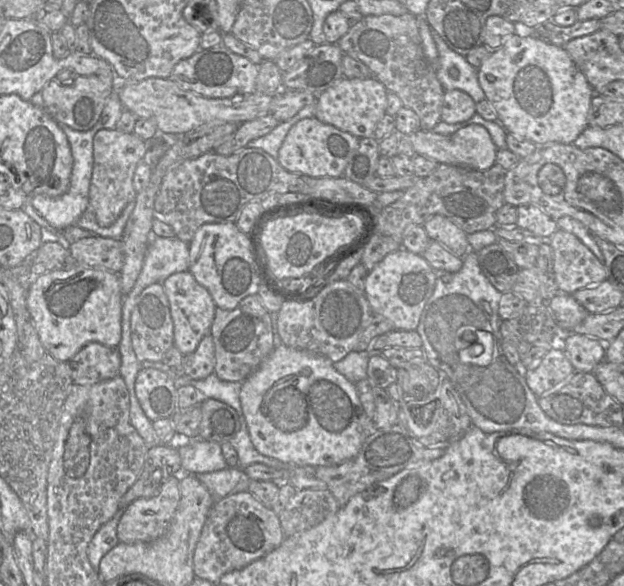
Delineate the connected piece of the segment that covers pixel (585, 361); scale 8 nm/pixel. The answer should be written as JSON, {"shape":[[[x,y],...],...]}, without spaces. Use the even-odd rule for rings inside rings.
{"shape":[[[569,333],[565,337],[563,350],[579,372],[591,372],[605,359],[606,342],[584,334]]]}

